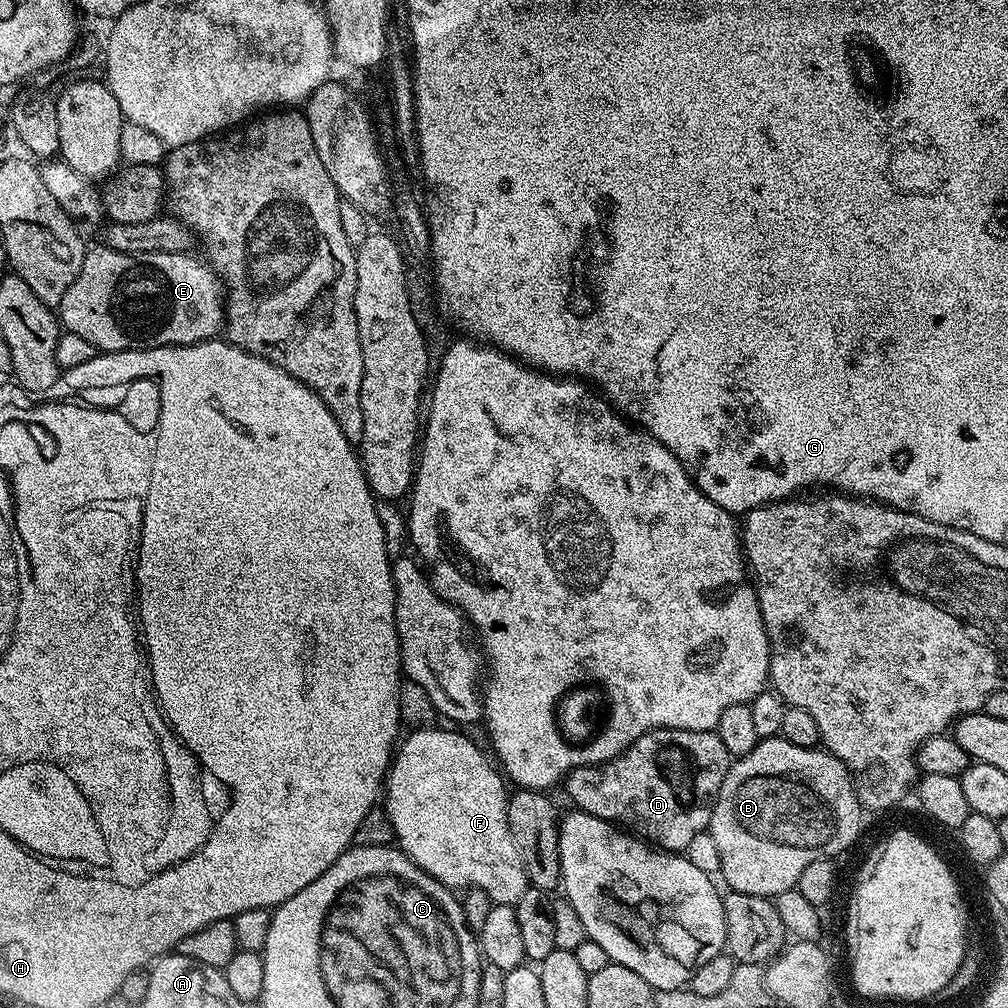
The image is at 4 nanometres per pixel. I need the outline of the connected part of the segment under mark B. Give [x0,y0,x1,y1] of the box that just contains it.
[710,735,857,898]

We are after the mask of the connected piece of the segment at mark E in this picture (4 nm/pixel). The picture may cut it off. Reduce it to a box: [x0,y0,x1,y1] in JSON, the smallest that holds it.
[59,246,226,352]

